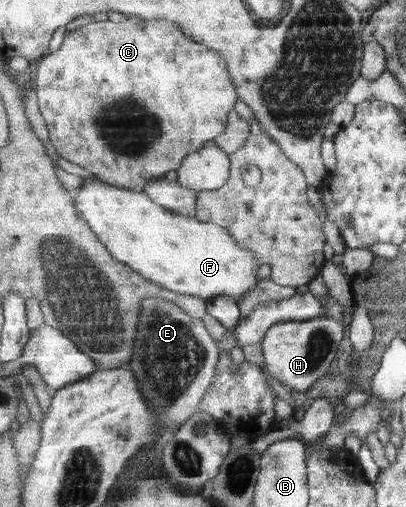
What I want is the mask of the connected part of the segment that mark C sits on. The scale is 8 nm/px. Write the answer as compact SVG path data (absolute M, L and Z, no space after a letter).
M140 18L136 23L132 23L132 21L114 23L107 19L91 21L76 30L67 31L59 49L60 51L48 53L38 61L34 84L38 107L50 133L50 143L62 159L77 164L90 172L93 177L98 177L107 184L119 188L142 192L148 181L160 180L169 171L178 171L188 155L200 151L208 142L214 141L227 131L229 115L234 111L236 101L240 101L224 58L213 49L208 49L205 45L188 37L183 32L182 26L167 19L145 21Z

